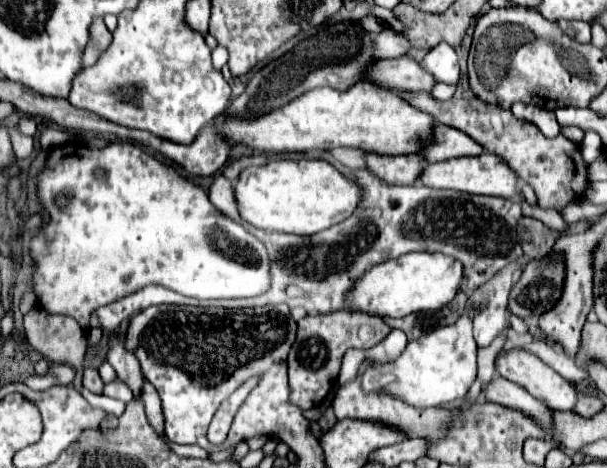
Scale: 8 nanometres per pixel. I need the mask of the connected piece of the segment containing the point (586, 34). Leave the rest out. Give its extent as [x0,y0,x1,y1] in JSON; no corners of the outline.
[557,19,591,43]

